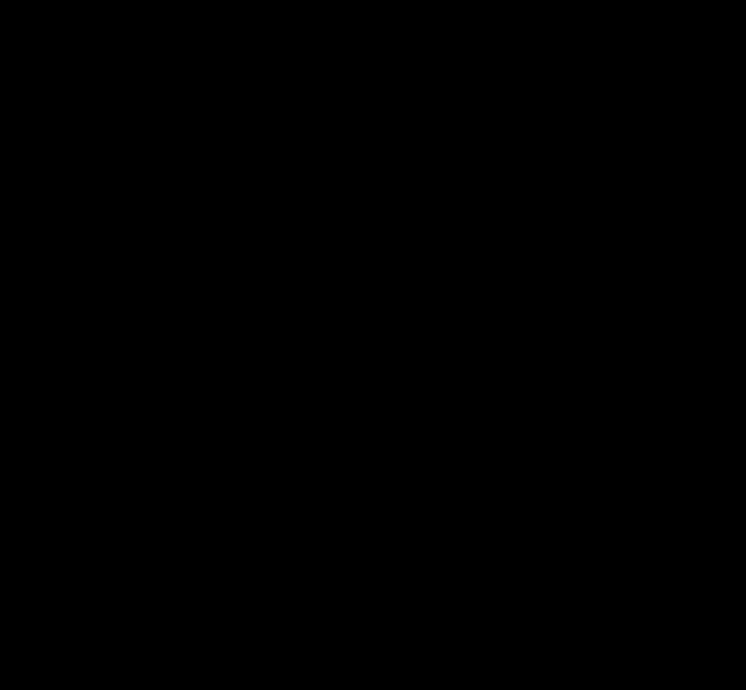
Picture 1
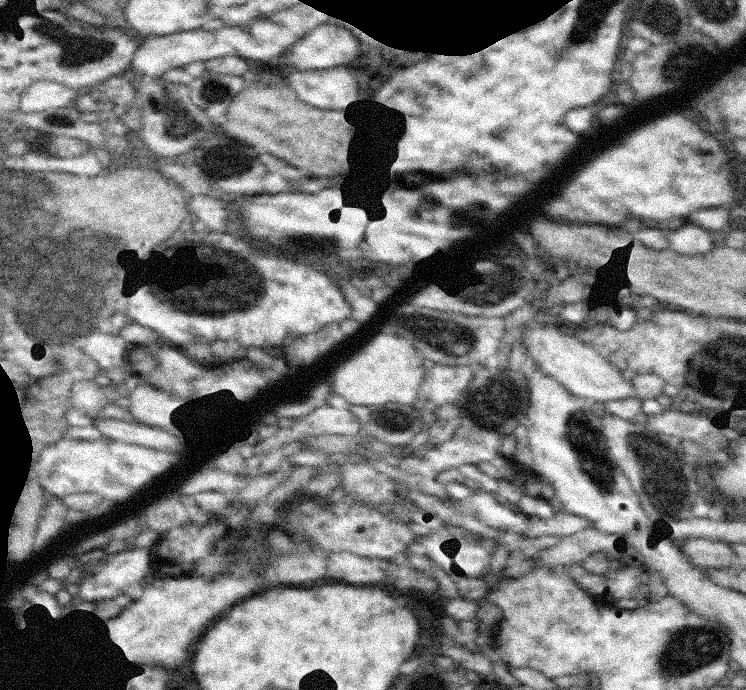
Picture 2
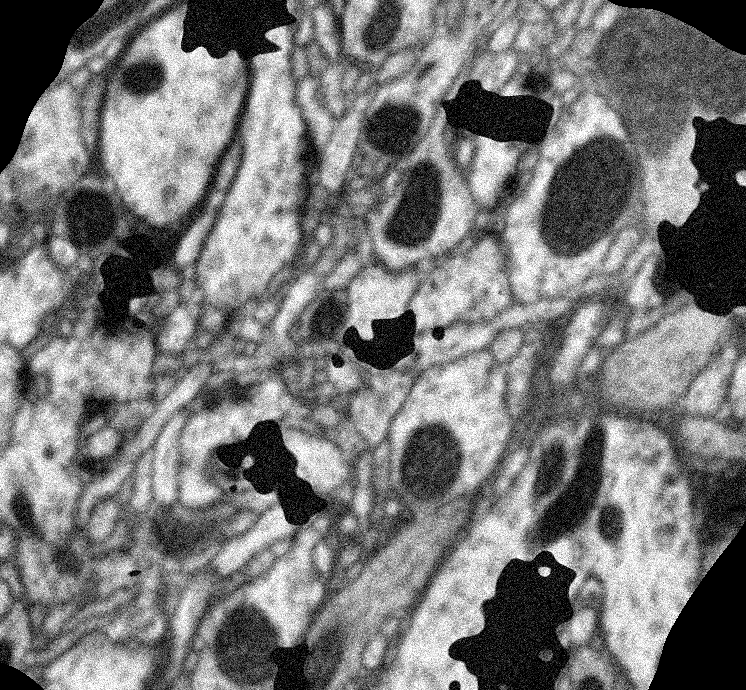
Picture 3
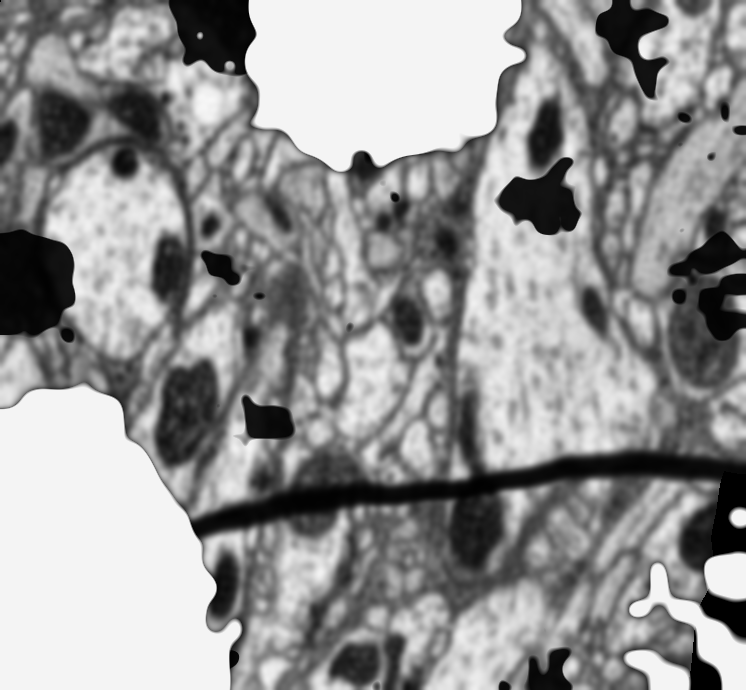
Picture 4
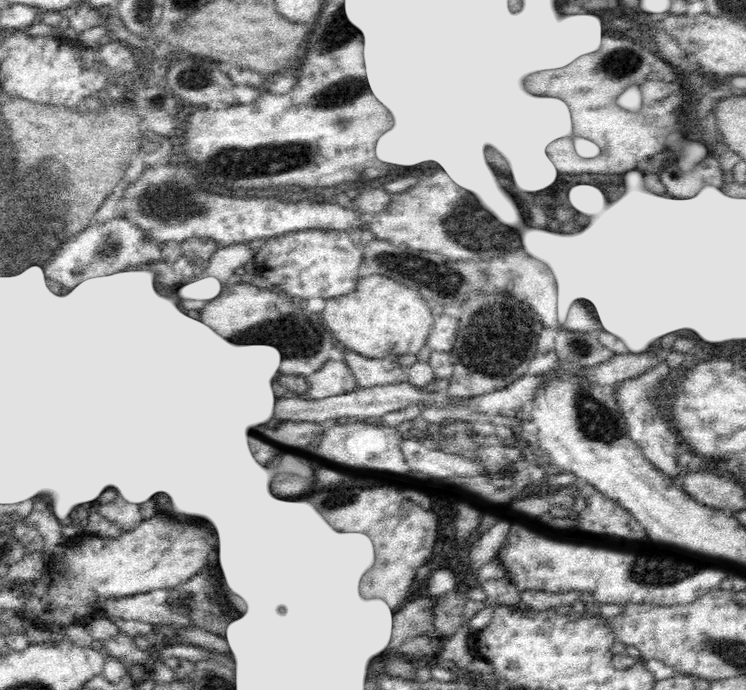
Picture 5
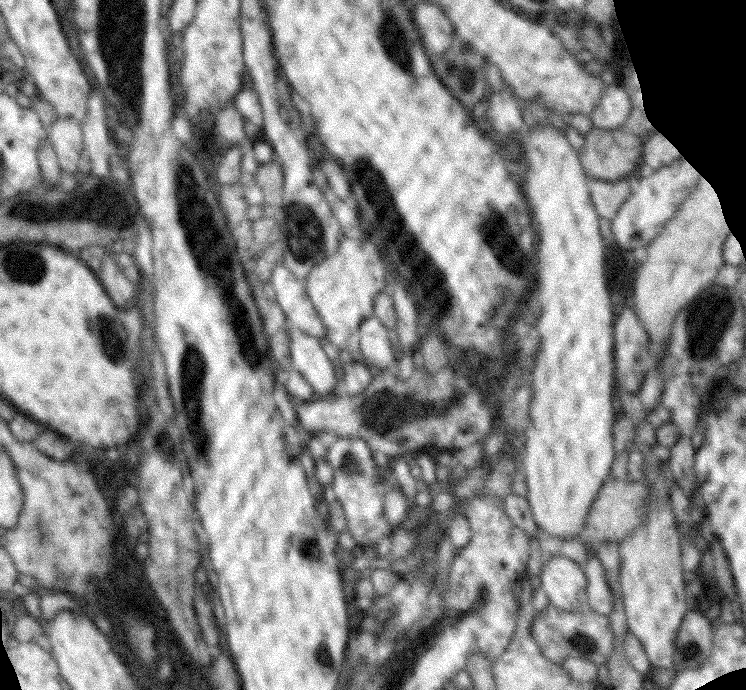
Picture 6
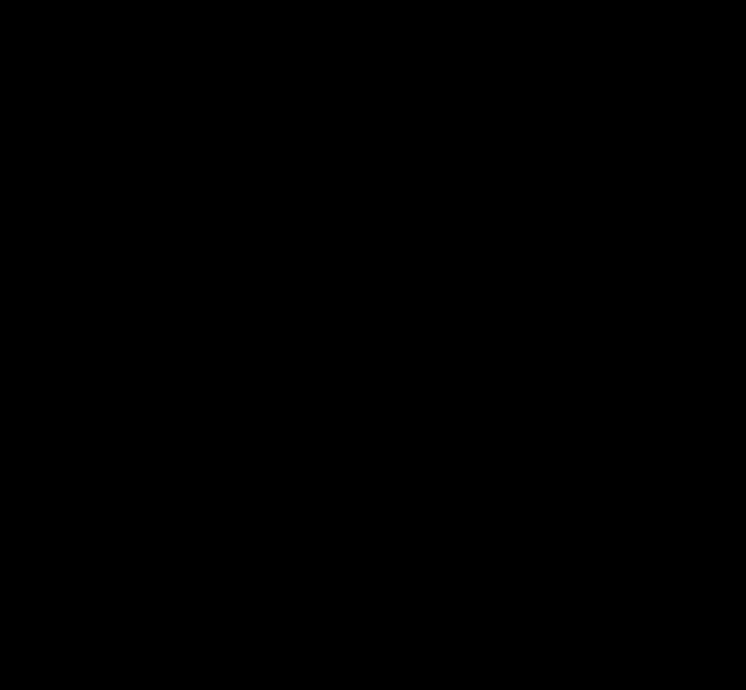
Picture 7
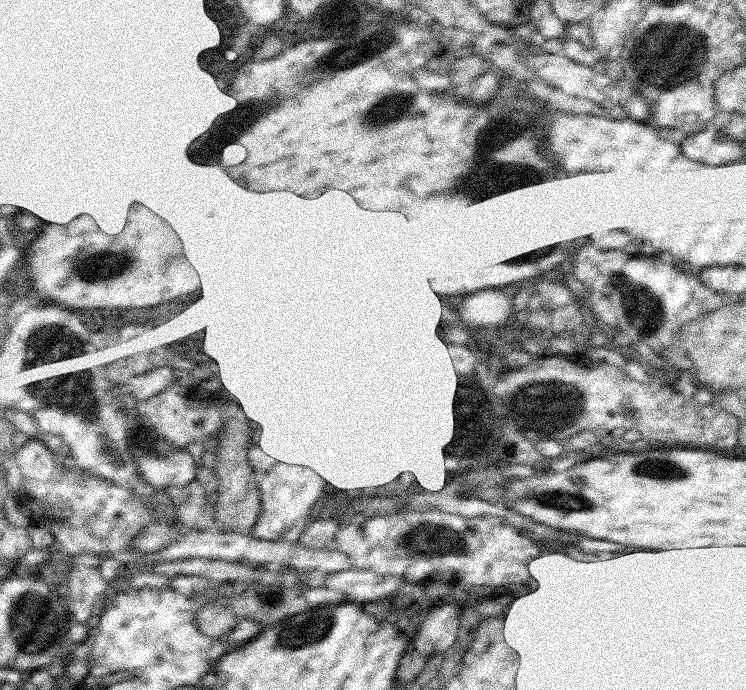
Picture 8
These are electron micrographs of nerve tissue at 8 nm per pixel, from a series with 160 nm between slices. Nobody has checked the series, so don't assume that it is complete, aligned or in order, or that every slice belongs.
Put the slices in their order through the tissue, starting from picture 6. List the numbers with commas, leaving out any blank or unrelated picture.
6, 4, 8, 5, 2, 3

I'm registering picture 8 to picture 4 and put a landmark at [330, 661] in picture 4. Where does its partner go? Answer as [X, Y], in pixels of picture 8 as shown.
[661, 350]

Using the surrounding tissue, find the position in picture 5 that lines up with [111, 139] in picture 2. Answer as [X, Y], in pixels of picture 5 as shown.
[89, 58]

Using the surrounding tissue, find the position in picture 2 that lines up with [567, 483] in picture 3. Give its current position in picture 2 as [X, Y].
[486, 188]

